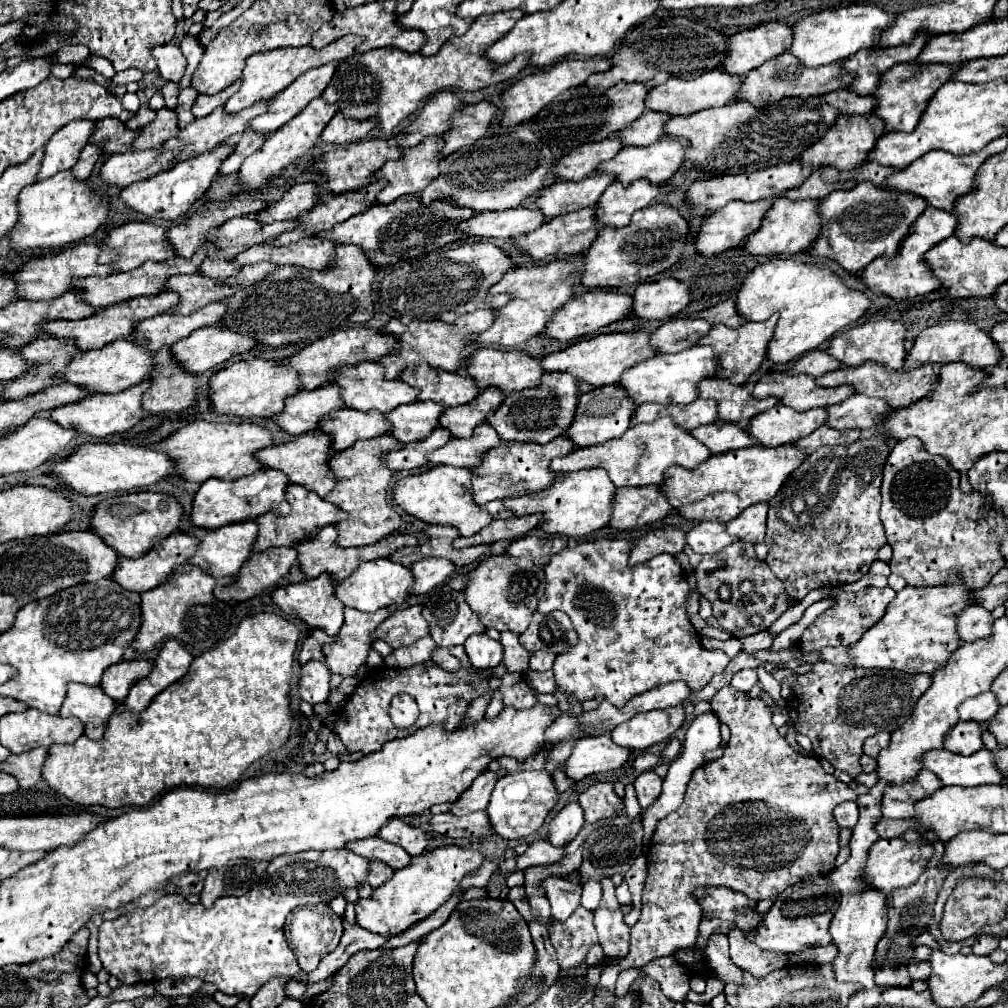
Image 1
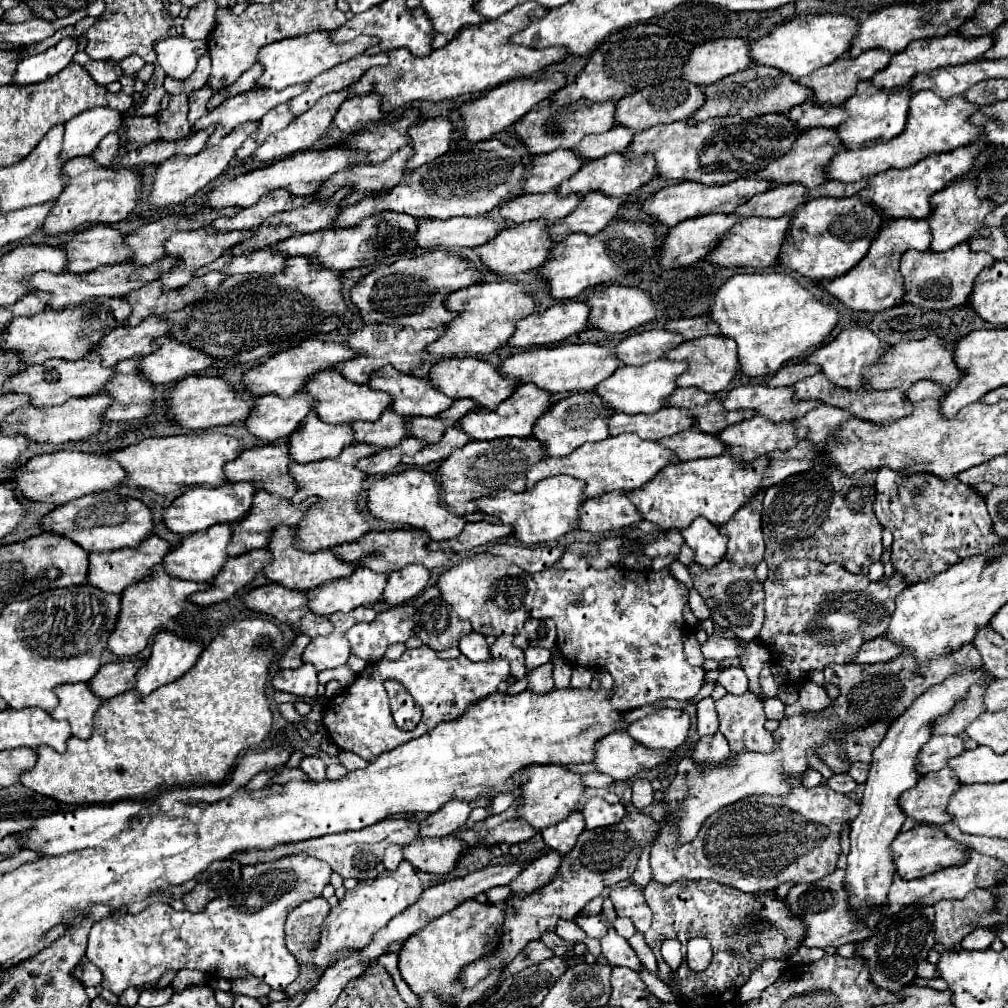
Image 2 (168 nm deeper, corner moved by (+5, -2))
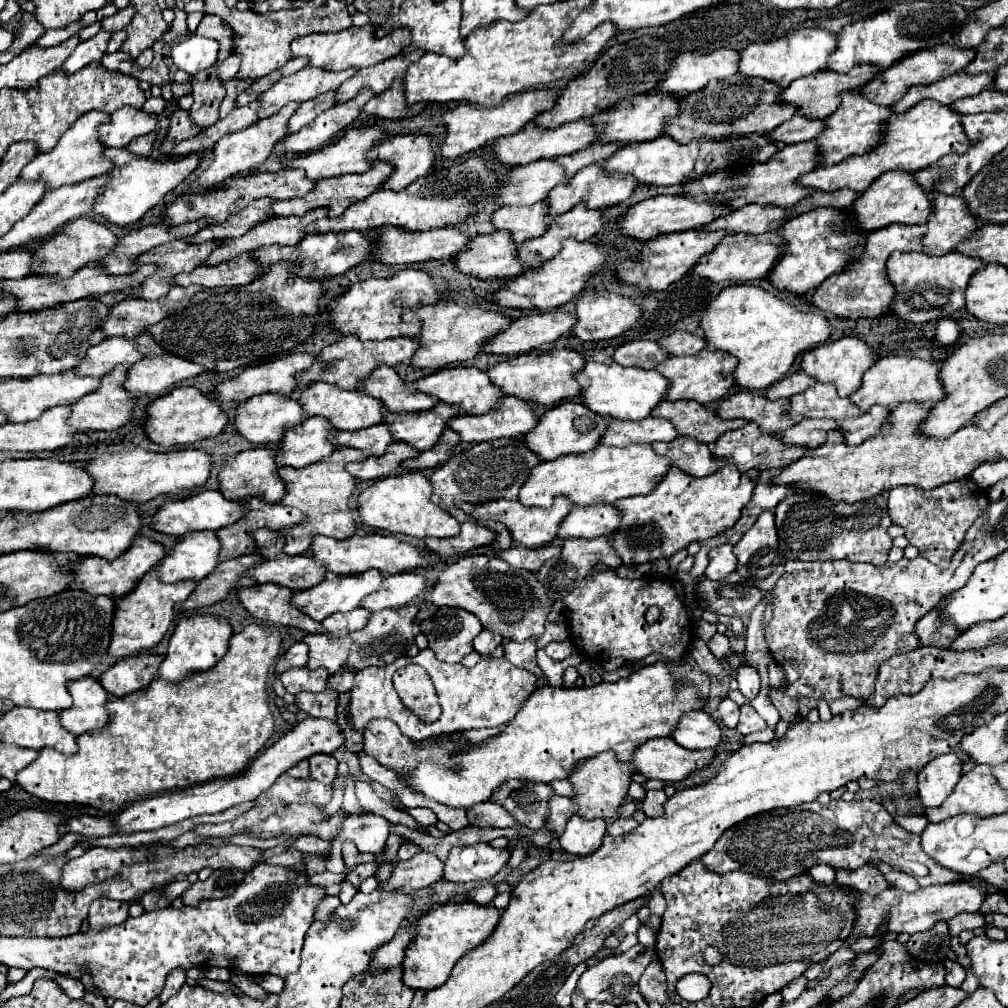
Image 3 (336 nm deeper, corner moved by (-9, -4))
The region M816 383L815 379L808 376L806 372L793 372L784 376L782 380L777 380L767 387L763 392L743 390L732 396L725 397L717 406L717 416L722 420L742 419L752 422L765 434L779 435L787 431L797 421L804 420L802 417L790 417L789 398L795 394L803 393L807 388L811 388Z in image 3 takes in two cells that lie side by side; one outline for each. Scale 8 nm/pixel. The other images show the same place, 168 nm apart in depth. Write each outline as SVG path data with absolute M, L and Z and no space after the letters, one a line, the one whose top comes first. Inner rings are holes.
M793 372L793 374L784 376L782 380L777 380L777 382L771 384L763 391L763 394L767 400L772 401L780 400L780 398L789 399L790 396L803 393L804 390L811 388L815 383L815 379L808 376L806 372Z
M743 390L725 397L717 406L722 420L742 419L752 422L765 434L779 435L787 431L802 417L790 417L789 399L767 400L763 392Z

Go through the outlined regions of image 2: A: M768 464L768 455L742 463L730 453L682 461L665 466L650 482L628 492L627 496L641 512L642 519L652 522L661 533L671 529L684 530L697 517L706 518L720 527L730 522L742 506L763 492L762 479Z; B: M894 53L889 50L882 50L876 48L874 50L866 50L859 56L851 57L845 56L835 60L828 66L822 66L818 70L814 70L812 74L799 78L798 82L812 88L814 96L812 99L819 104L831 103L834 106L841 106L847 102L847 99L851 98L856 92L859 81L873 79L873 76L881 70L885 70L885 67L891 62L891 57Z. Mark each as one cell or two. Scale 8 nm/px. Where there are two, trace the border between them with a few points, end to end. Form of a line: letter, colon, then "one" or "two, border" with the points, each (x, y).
A: one
B: one

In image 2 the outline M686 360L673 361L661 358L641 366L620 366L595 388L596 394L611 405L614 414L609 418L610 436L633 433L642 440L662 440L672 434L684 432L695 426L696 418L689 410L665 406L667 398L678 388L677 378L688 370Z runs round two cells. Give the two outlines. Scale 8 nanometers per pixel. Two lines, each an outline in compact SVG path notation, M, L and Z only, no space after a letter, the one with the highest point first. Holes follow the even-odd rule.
M667 358L641 366L620 366L611 376L599 382L594 391L605 400L605 403L611 405L614 411L625 414L655 414L665 407L667 398L670 398L678 388L677 378L688 370L688 366L686 360L673 361Z
M665 406L655 414L625 414L614 411L609 418L610 436L633 433L642 440L662 440L694 427L696 418L689 410Z

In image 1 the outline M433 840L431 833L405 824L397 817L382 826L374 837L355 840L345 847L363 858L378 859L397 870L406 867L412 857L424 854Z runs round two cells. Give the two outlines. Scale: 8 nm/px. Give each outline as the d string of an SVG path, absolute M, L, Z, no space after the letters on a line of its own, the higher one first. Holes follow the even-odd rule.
M398 817L389 820L385 826L382 826L378 831L377 837L404 848L404 851L411 857L424 854L431 847L434 840L431 833L421 830L419 827L405 824Z
M377 835L370 839L355 840L353 843L346 844L345 847L363 858L378 859L394 870L406 867L412 860L404 848L382 840Z

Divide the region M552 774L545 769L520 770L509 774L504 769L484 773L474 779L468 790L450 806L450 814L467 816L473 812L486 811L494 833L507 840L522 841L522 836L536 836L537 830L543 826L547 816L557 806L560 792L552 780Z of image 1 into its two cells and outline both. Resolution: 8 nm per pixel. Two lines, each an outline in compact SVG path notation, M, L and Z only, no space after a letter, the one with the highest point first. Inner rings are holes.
M487 769L484 773L474 779L468 790L455 800L450 806L450 814L454 816L467 816L473 812L485 811L491 798L491 793L497 780L505 776L506 770L491 771Z
M545 769L520 770L506 773L497 780L485 811L490 819L494 833L507 840L522 841L522 836L536 836L537 830L543 826L547 816L557 806L560 792L552 780L552 774Z

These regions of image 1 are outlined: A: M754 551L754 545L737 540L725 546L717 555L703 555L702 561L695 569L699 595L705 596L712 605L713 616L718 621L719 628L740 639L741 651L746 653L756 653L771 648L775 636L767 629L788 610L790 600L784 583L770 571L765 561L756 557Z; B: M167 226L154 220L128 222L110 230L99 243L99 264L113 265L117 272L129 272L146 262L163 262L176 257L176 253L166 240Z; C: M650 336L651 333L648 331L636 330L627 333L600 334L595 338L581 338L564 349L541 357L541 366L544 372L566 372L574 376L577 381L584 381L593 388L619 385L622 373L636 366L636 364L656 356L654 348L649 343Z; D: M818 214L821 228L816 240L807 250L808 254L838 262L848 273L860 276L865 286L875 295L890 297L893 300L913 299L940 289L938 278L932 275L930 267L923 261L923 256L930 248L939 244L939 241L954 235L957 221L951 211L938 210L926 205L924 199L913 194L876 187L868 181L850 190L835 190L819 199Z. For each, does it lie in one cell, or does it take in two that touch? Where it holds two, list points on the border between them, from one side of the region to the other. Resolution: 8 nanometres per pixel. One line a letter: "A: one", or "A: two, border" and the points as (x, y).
A: two, border (766, 631), (757, 631), (751, 635), (739, 638)
B: one
C: one
D: two, border (927, 205), (911, 224), (894, 255), (879, 255), (859, 275)

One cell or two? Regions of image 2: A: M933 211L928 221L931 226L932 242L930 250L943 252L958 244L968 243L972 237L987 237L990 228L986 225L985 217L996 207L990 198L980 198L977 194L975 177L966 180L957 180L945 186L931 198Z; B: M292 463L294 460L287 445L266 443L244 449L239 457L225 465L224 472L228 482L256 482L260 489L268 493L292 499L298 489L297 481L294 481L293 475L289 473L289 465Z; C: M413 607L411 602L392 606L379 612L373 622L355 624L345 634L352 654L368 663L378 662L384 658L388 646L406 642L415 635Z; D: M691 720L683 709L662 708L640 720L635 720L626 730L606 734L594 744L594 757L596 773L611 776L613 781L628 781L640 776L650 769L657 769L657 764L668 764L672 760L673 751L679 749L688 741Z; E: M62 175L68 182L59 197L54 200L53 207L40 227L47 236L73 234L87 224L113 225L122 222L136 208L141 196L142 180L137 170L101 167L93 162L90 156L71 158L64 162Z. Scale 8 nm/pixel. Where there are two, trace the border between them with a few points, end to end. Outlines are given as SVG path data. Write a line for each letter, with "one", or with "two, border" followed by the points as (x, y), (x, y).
A: one
B: one
C: one
D: two, border (626, 730), (635, 741), (646, 747), (668, 749), (672, 752)
E: one

